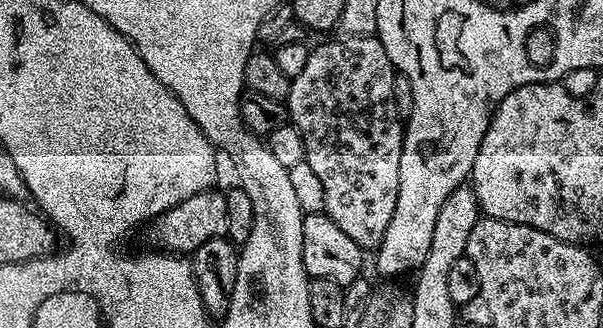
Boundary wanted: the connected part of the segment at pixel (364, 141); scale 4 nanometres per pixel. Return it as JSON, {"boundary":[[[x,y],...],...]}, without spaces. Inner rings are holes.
{"boundary":[[[377,35],[373,36],[346,36],[342,40],[330,40],[327,44],[313,45],[308,54],[308,63],[300,74],[292,77],[290,82],[290,94],[288,97],[288,120],[296,130],[300,130],[302,141],[306,147],[305,164],[312,166],[316,178],[324,182],[324,202],[326,203],[326,215],[356,242],[364,250],[377,250],[382,245],[384,230],[388,230],[388,222],[392,222],[392,210],[396,210],[396,194],[400,190],[400,154],[402,153],[403,121],[400,119],[393,98],[393,80],[396,69],[391,64],[384,46],[378,41]]]}

